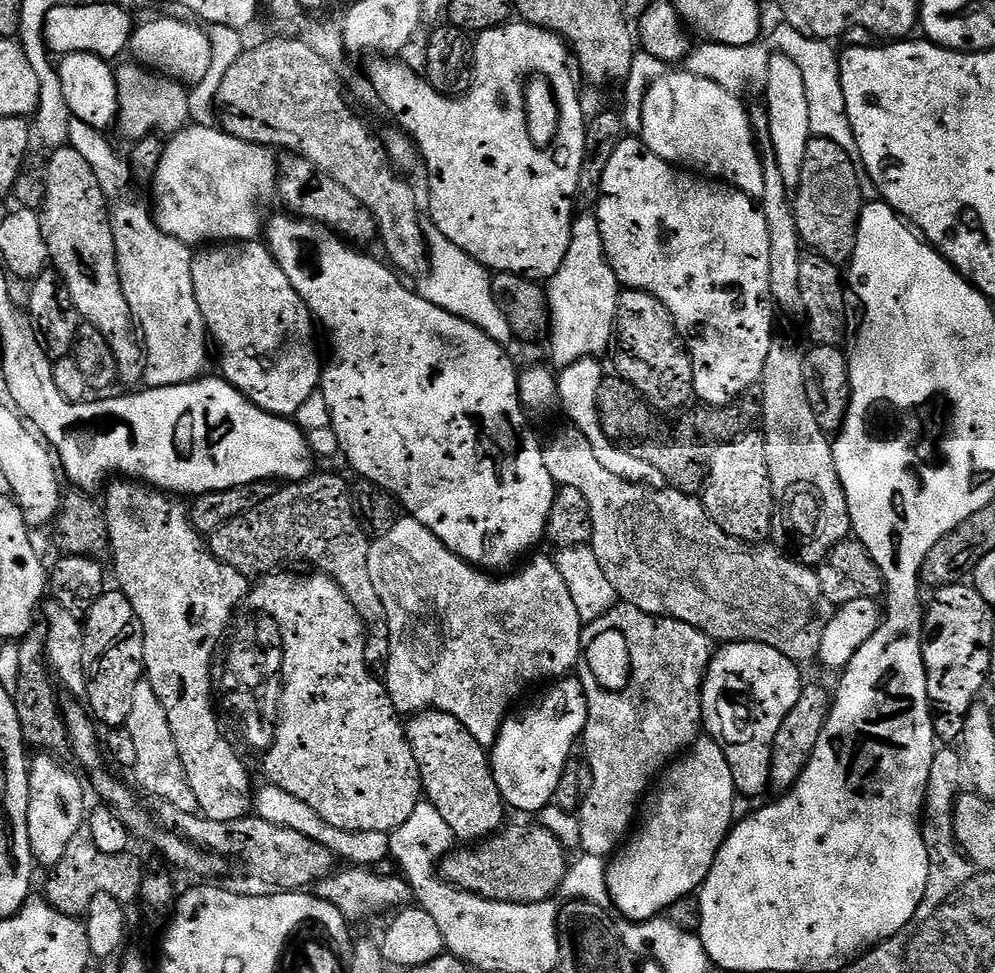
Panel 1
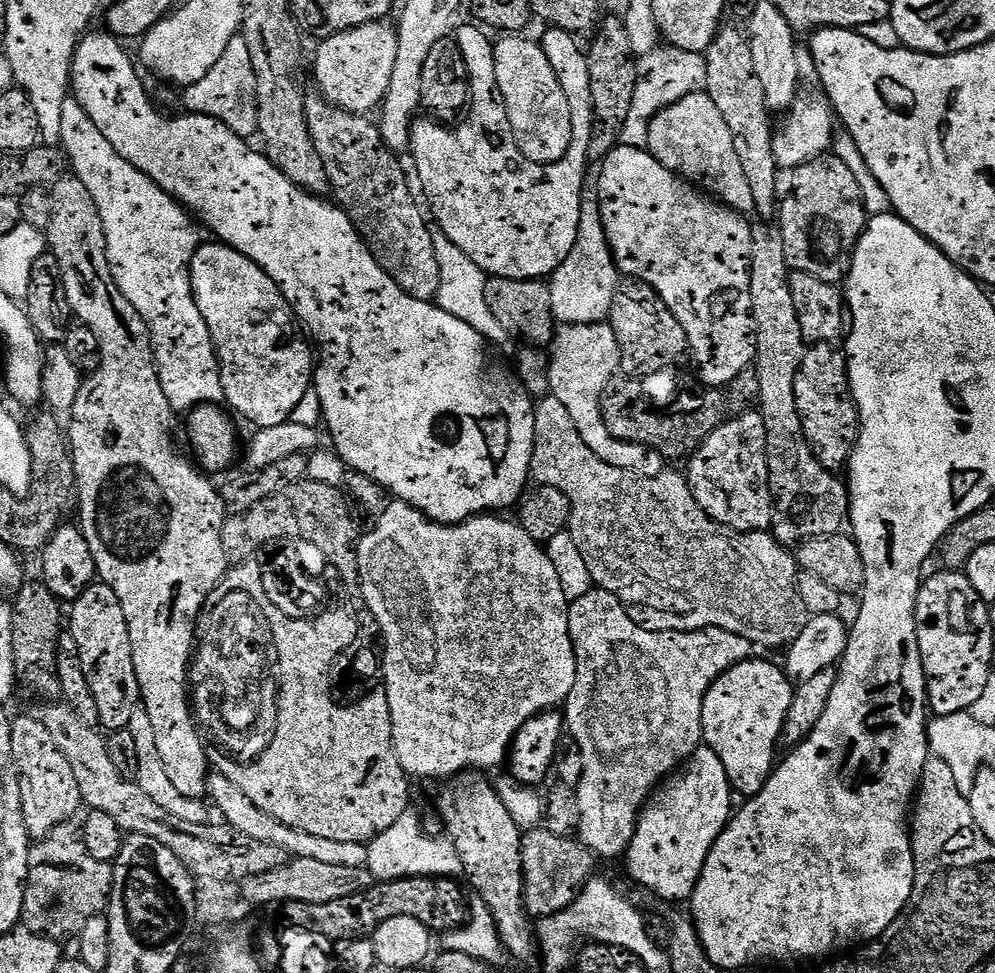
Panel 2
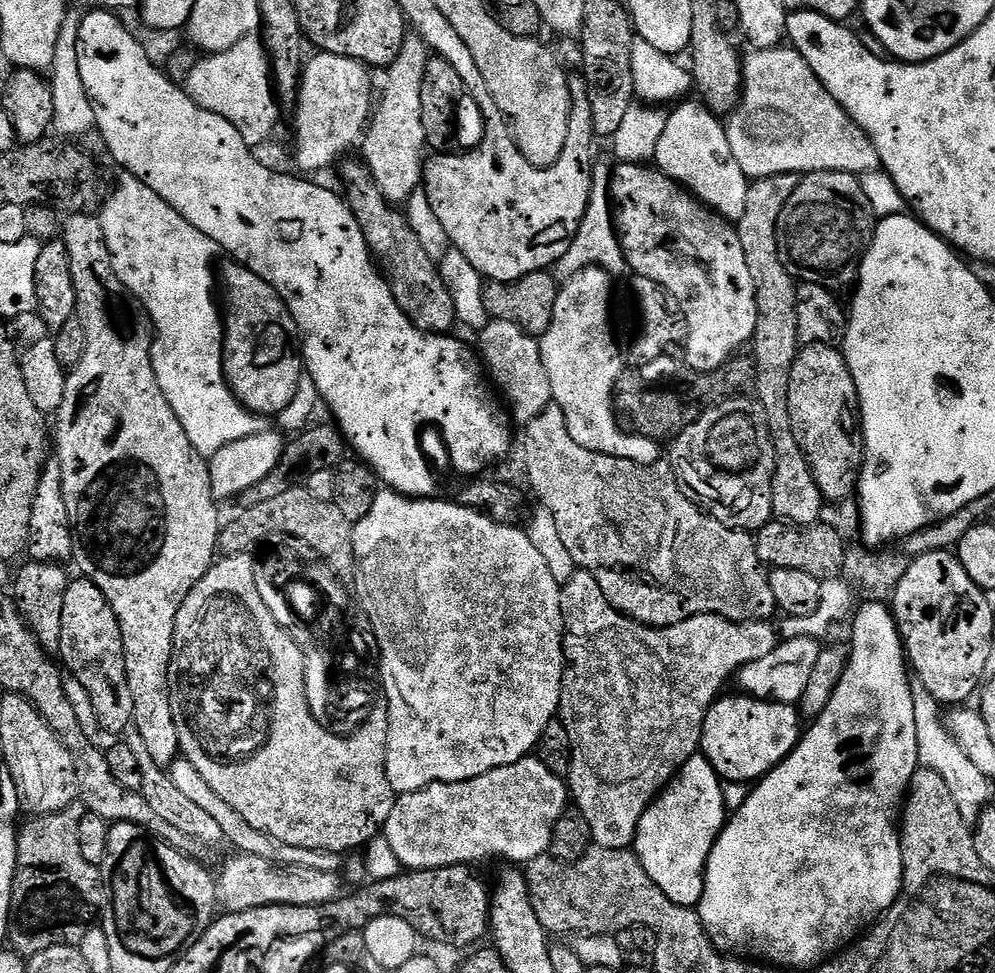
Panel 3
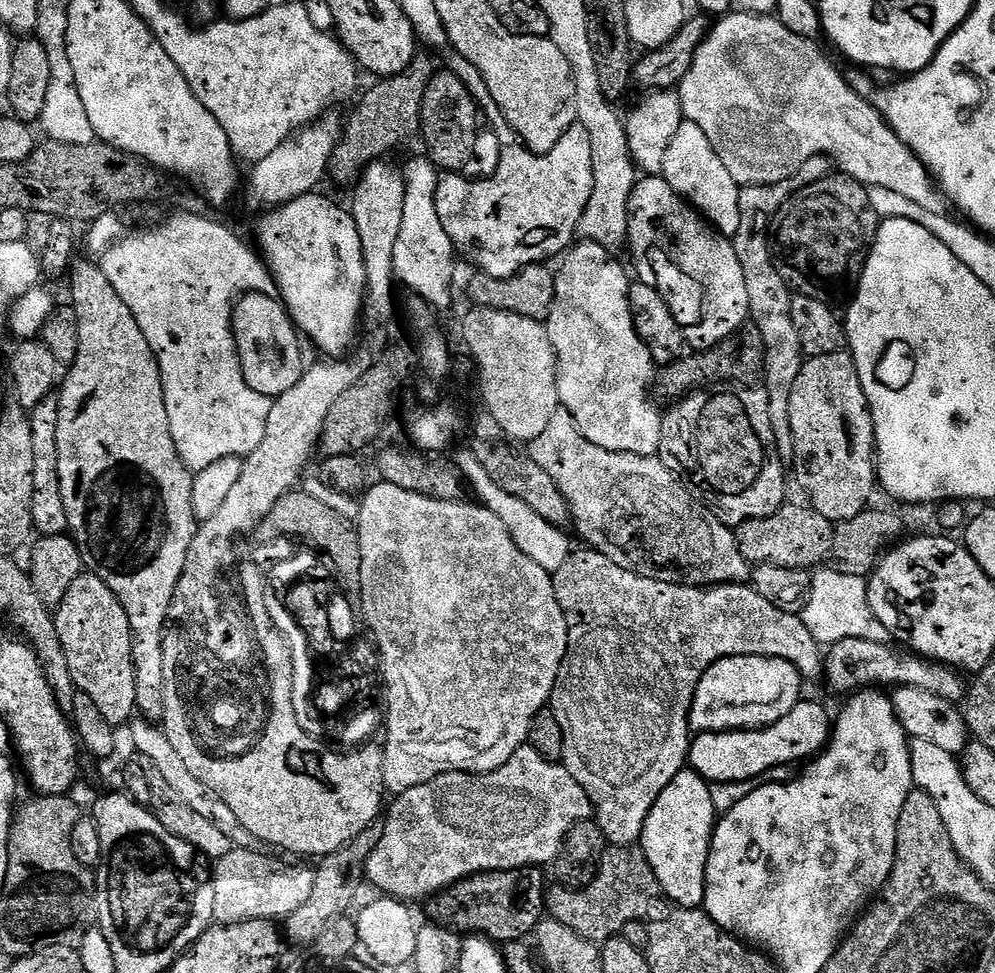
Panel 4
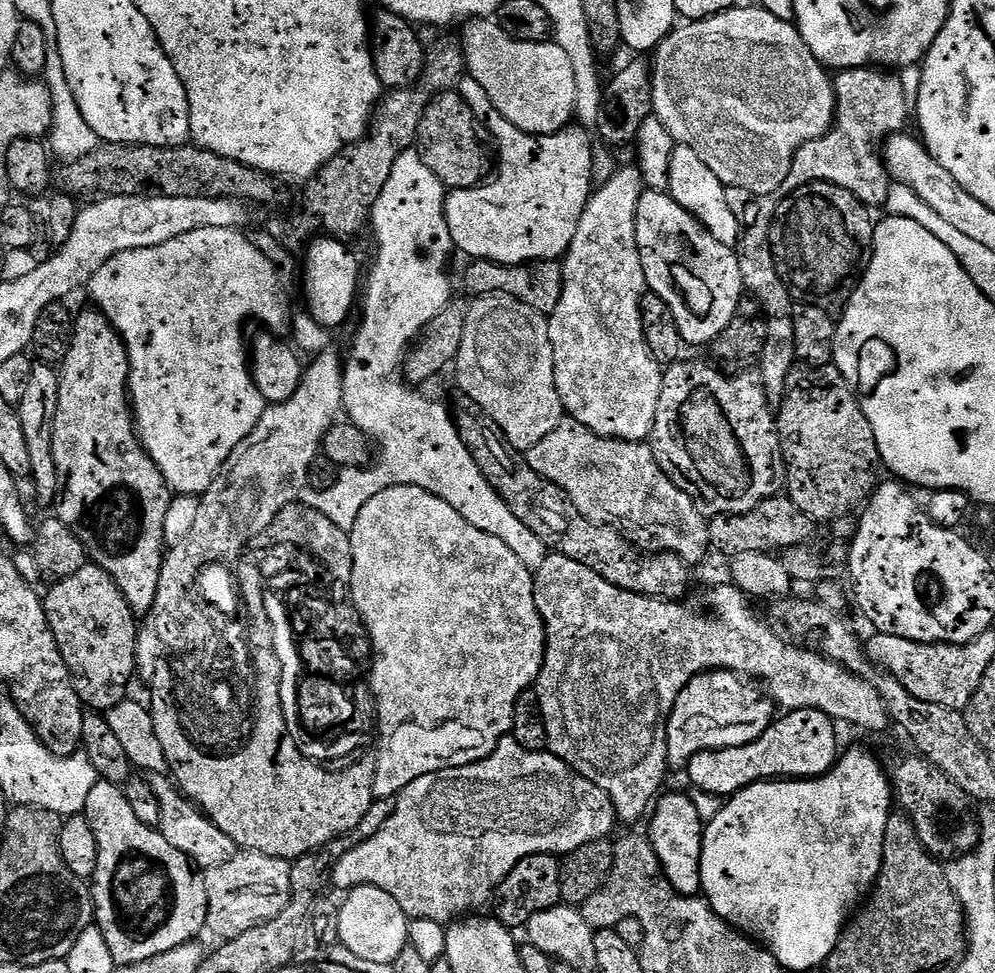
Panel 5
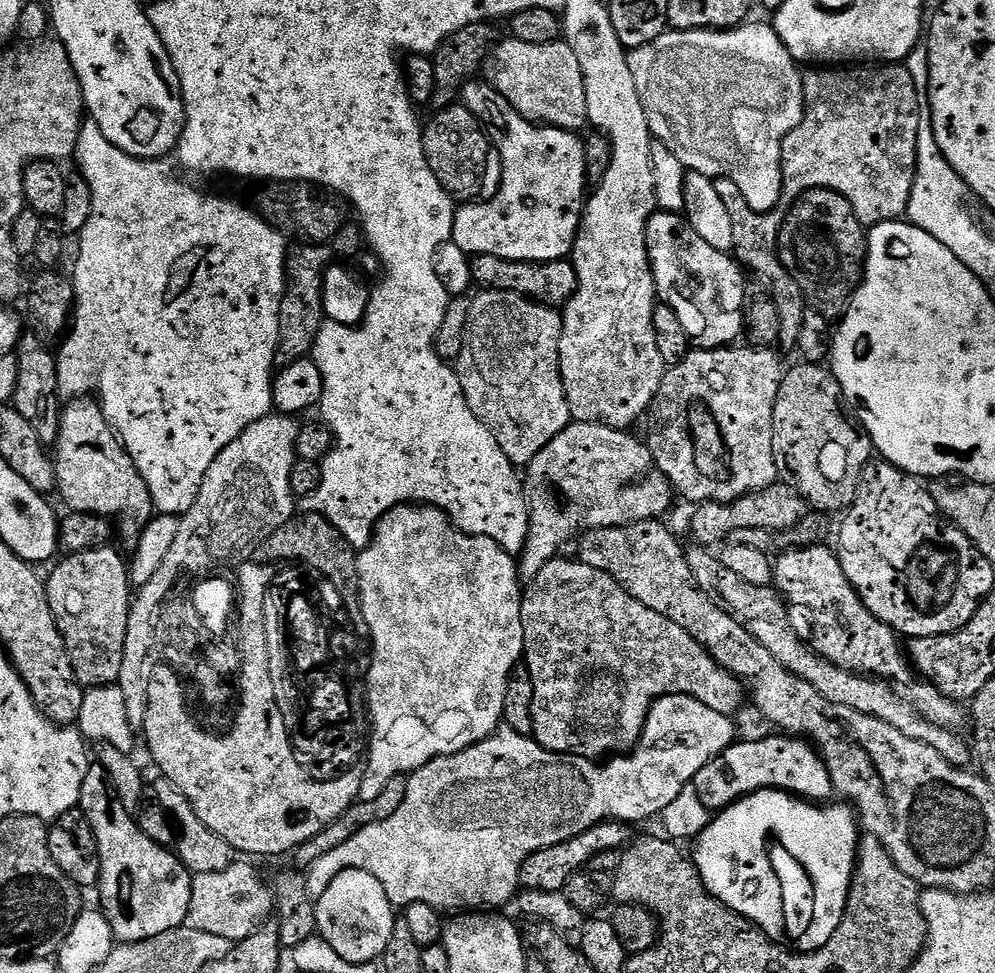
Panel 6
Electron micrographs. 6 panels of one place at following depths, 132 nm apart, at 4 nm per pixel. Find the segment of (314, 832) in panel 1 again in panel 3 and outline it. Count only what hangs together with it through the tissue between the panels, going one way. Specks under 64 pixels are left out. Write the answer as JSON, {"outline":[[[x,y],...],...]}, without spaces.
{"outline":[[[177,758],[172,764],[170,775],[174,786],[178,786],[178,791],[183,796],[191,798],[201,810],[208,811],[217,820],[218,826],[222,826],[224,840],[227,843],[232,843],[236,847],[237,853],[266,858],[271,864],[306,866],[309,870],[330,870],[339,873],[343,869],[346,860],[339,852],[323,852],[322,850],[306,850],[302,846],[286,846],[286,842],[278,842],[278,838],[270,838],[266,834],[262,834],[262,830],[254,830],[254,826],[250,826],[250,822],[246,822],[246,818],[242,818],[242,814],[238,814],[238,810],[226,806],[226,802],[222,802],[222,798],[218,798],[218,794],[214,794],[214,790],[210,790],[210,785],[203,780],[202,774],[198,774],[198,770],[194,770],[194,766],[190,766],[188,760]]]}

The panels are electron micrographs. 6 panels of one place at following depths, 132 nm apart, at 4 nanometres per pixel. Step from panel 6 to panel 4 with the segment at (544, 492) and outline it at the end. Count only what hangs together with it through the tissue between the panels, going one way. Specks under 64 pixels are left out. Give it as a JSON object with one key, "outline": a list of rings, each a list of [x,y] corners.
{"outline":[[[559,410],[550,419],[550,424],[546,430],[539,434],[538,438],[534,438],[530,443],[530,455],[534,462],[538,462],[538,466],[542,466],[542,470],[546,470],[546,474],[550,474],[550,478],[554,478],[554,482],[560,485],[562,494],[568,503],[568,511],[570,513],[571,523],[574,525],[581,524],[584,528],[593,528],[596,532],[608,532],[608,548],[613,562],[618,566],[622,566],[626,570],[630,570],[639,576],[646,576],[656,573],[661,580],[671,580],[673,582],[687,582],[693,586],[715,586],[718,584],[738,584],[747,581],[750,576],[750,565],[746,557],[740,552],[740,547],[736,541],[736,533],[729,525],[723,524],[716,513],[705,508],[691,492],[685,488],[684,483],[674,475],[670,470],[666,470],[666,466],[661,462],[659,455],[655,456],[639,456],[638,454],[630,454],[629,452],[608,452],[602,446],[594,446],[594,442],[590,442],[582,434],[582,430],[578,430],[578,426],[574,422],[574,418],[570,413]]]}

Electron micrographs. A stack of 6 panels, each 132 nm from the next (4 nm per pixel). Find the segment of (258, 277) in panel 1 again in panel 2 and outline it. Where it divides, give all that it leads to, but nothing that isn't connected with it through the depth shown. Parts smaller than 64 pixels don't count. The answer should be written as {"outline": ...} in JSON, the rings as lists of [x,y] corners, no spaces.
{"outline":[[[201,243],[192,259],[192,293],[216,348],[224,400],[233,413],[236,411],[238,415],[245,416],[257,429],[279,426],[290,420],[298,402],[313,387],[313,345],[297,320],[295,310],[288,305],[282,290],[264,269],[229,244],[211,243]]]}

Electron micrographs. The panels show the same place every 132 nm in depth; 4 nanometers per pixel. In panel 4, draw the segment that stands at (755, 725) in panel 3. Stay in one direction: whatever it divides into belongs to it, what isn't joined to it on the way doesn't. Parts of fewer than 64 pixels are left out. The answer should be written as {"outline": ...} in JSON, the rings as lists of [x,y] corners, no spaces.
{"outline":[[[804,698],[790,714],[786,714],[786,718],[778,718],[778,722],[765,728],[699,733],[688,748],[688,764],[691,771],[698,773],[709,785],[751,780],[783,763],[800,764],[819,756],[832,735],[832,725],[827,710],[818,701]]]}

